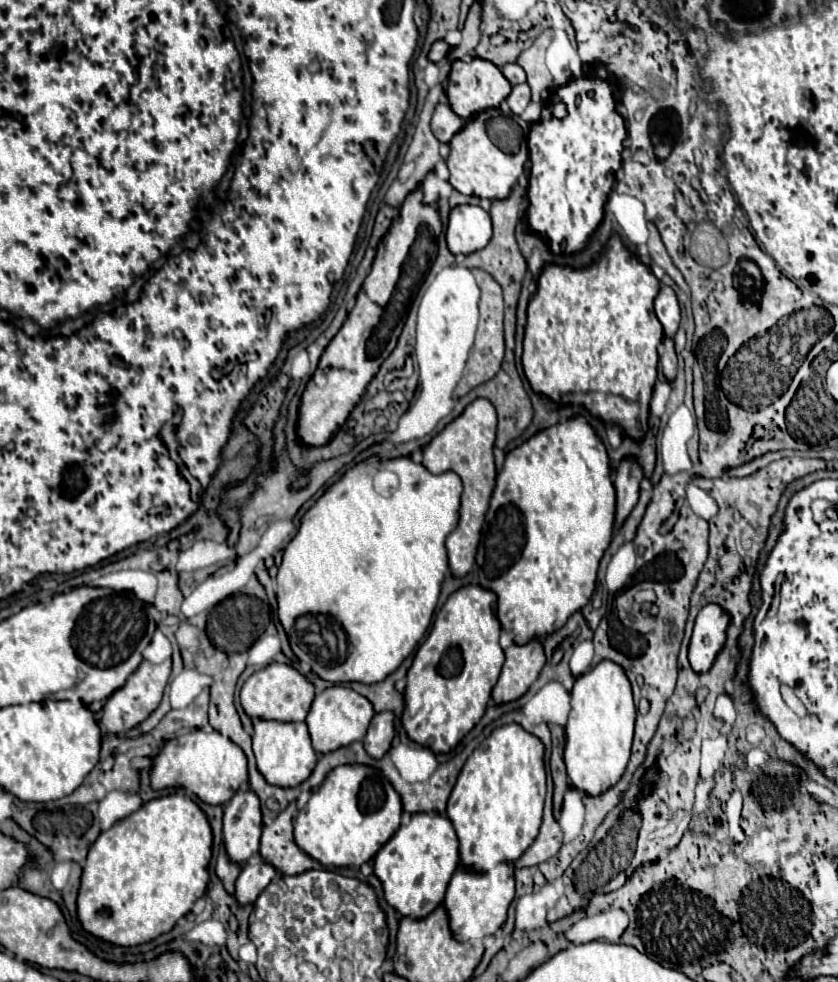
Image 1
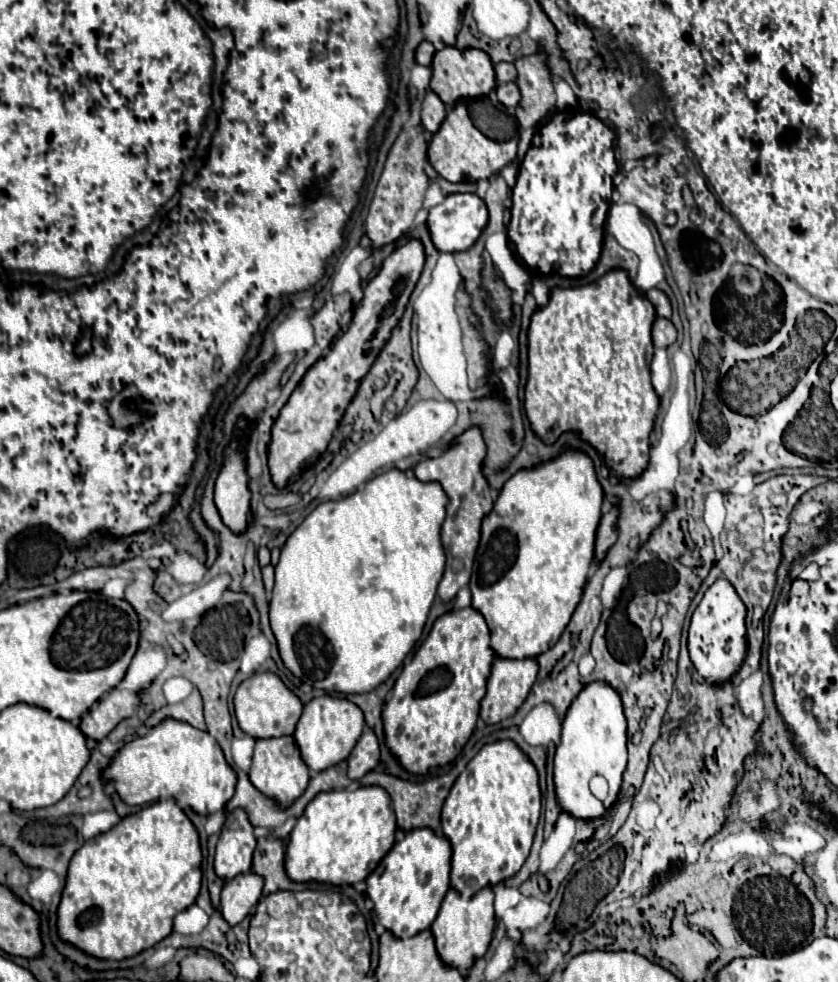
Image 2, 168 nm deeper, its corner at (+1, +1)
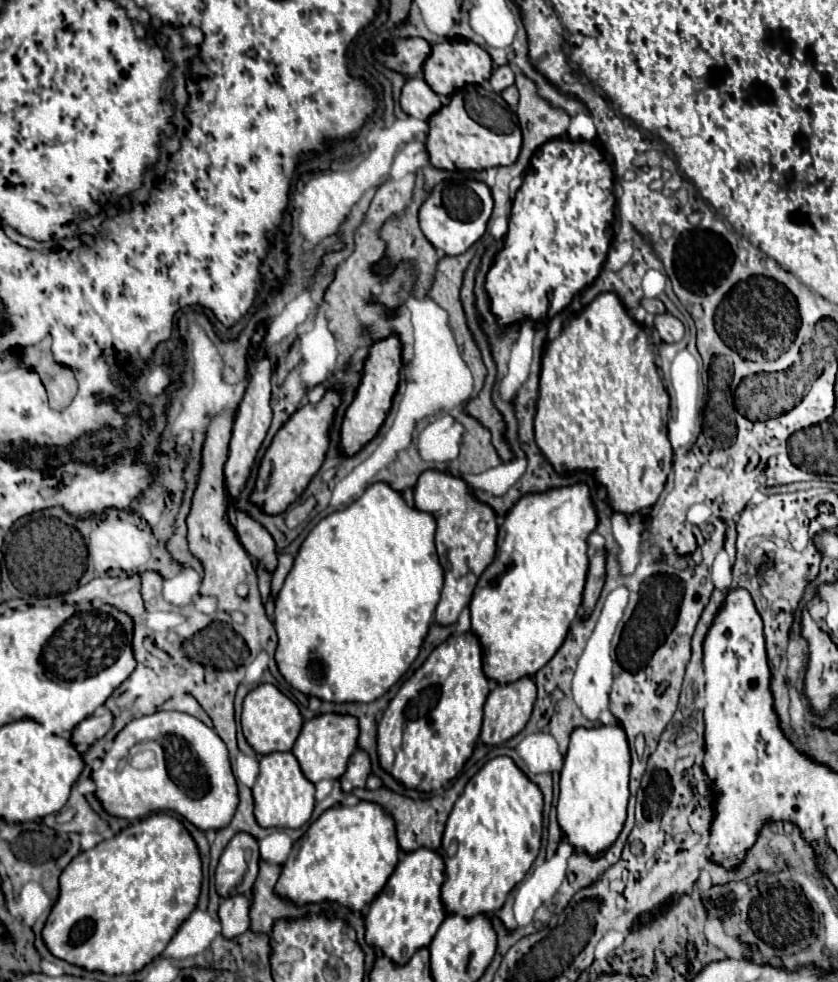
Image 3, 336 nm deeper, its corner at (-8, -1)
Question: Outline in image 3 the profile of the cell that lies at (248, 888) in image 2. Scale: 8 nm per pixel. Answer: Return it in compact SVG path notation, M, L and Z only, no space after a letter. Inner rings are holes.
M241 894L221 900L217 914L219 914L223 938L227 940L237 938L239 934L249 930L249 896Z

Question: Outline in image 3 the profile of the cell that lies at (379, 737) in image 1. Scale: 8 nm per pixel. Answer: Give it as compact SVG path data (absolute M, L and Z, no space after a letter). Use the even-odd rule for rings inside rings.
M357 750L353 754L353 758L349 760L349 766L347 766L345 774L339 778L341 790L343 792L353 792L355 788L363 788L369 774L371 774L369 756L363 750Z

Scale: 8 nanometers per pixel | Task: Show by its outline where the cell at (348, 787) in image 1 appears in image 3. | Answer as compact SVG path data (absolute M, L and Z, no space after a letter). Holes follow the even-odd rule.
M359 802L353 808L335 806L321 814L309 830L293 844L275 884L275 894L295 906L337 902L361 912L383 890L399 856L393 834L393 818L373 802Z

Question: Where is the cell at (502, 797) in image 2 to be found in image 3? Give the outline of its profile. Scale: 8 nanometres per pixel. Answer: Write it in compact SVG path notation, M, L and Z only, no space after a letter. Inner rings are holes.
M499 756L489 760L465 786L465 792L455 802L449 814L441 854L445 860L445 882L441 886L441 902L449 914L473 918L477 914L495 914L503 908L507 894L529 872L541 846L543 830L543 796L541 790L529 782L529 778L513 764L511 758ZM457 844L457 850L449 854L449 846Z

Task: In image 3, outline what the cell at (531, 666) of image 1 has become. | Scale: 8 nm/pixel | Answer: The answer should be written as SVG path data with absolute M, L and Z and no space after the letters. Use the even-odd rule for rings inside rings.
M525 676L513 684L507 684L507 686L491 684L491 692L487 696L485 710L483 710L483 728L481 728L481 736L479 736L481 742L487 746L499 746L499 744L507 742L509 738L513 738L515 734L519 734L531 716L535 698L537 698L537 686L533 686L533 678L529 678L529 676Z

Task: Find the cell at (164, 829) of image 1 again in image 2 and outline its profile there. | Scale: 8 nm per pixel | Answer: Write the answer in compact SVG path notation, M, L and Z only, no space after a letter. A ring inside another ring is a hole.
M174 800L152 802L140 812L122 818L112 830L86 840L84 848L70 860L68 880L58 908L60 938L96 958L130 958L152 948L172 932L174 916L196 902L200 880L202 850L196 826Z

